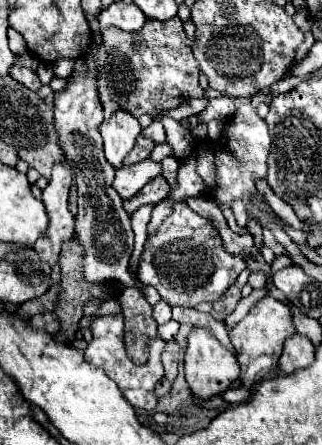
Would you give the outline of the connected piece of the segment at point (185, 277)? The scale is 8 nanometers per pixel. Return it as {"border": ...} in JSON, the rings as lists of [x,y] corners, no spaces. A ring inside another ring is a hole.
{"border":[[[175,201],[171,215],[145,241],[137,279],[143,285],[155,287],[161,299],[173,307],[195,307],[201,301],[217,301],[245,267],[247,263],[241,255],[225,251],[217,229],[205,217],[191,211],[187,203]]]}

